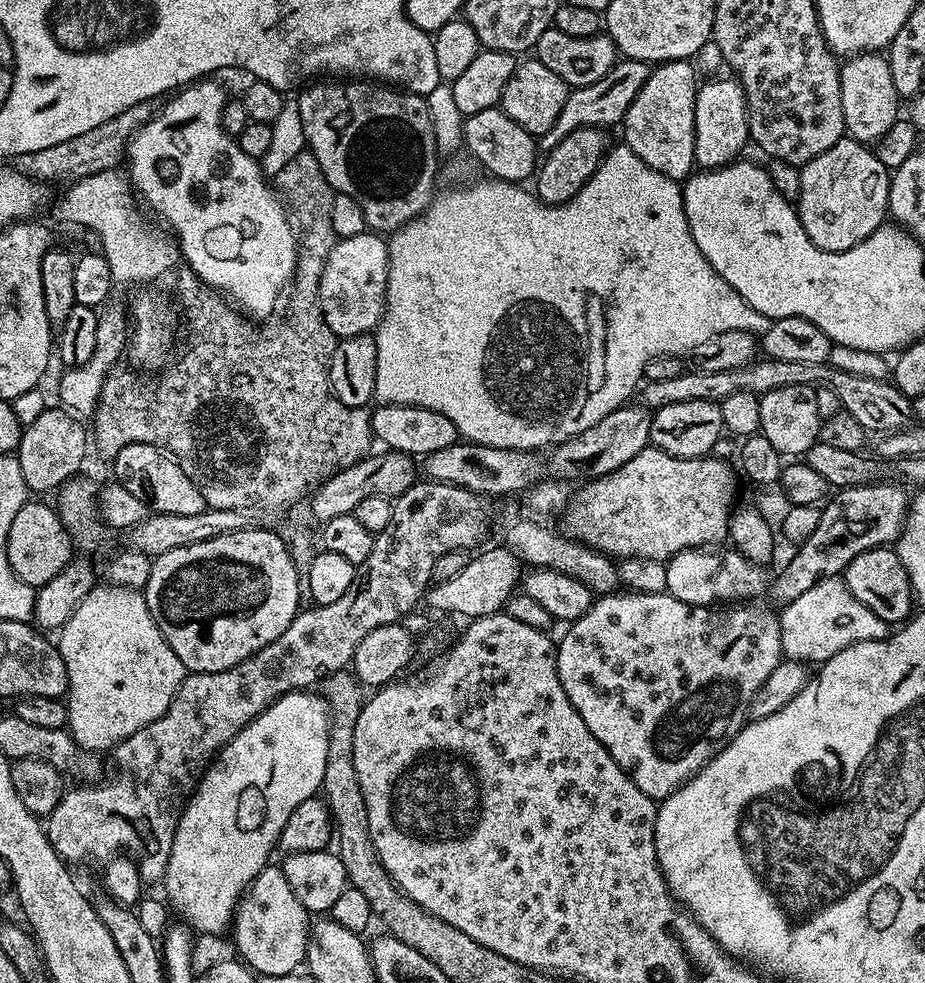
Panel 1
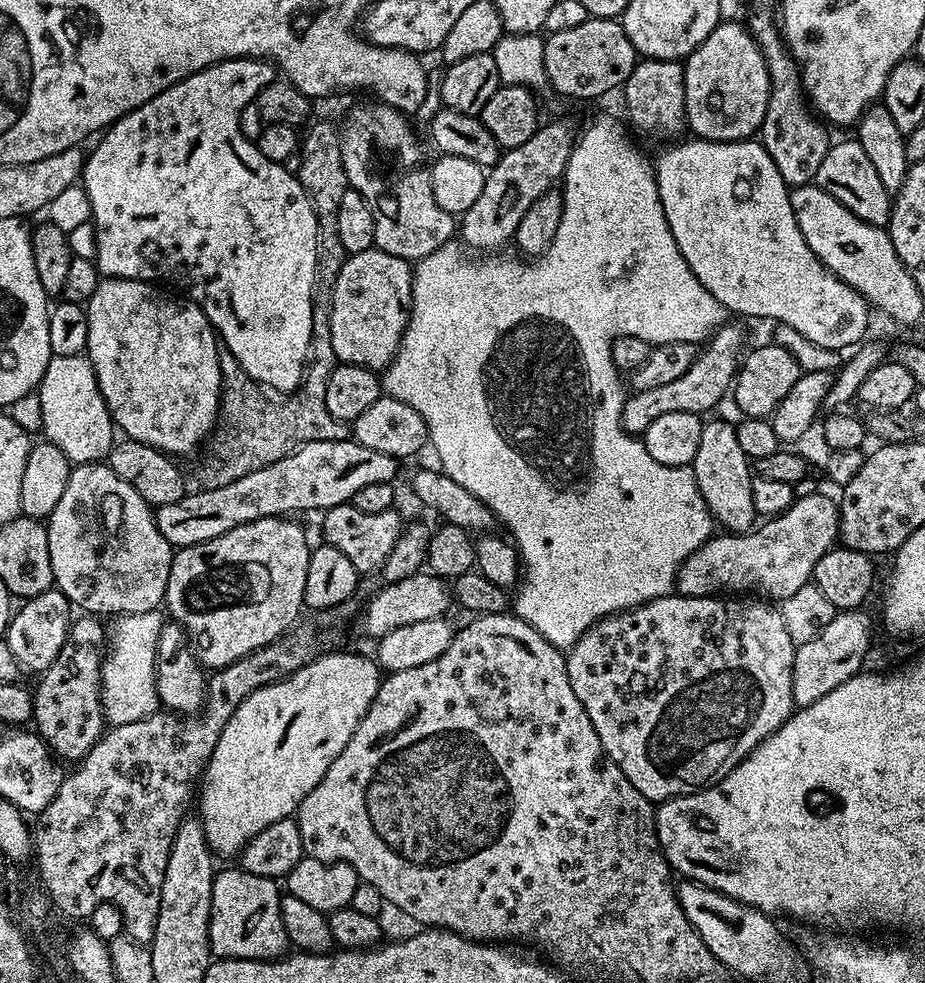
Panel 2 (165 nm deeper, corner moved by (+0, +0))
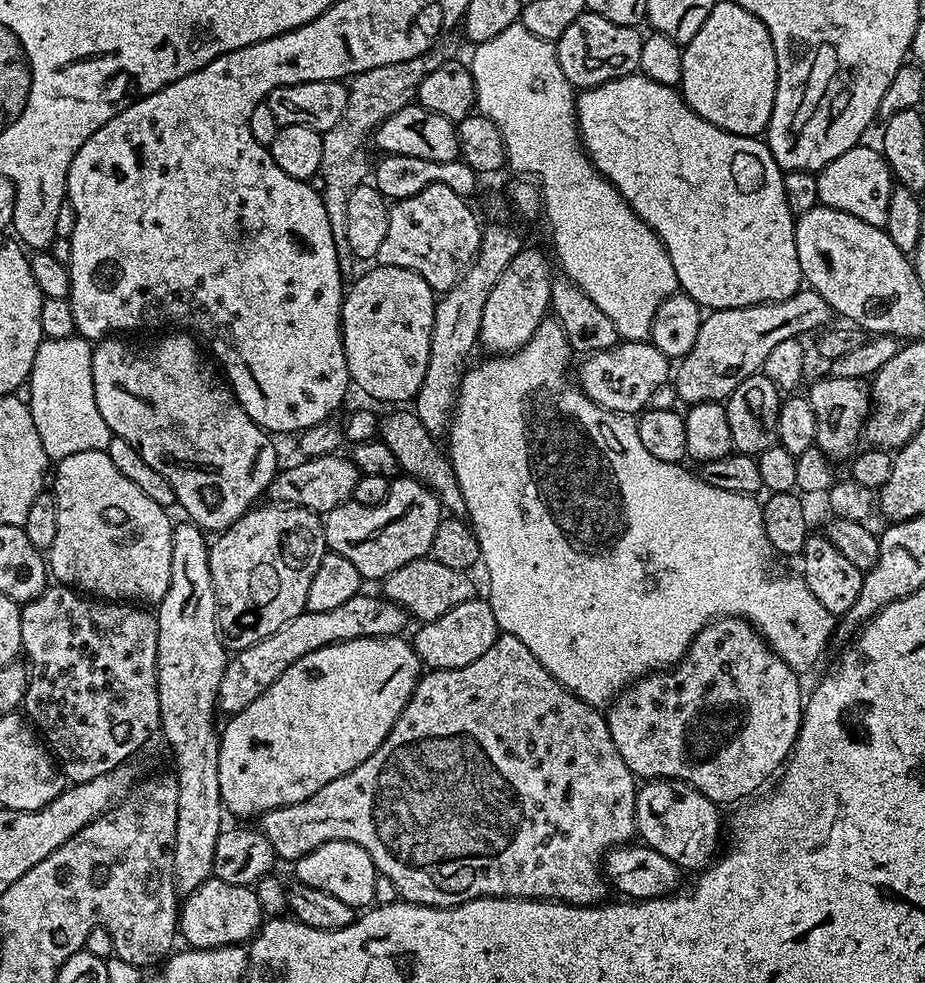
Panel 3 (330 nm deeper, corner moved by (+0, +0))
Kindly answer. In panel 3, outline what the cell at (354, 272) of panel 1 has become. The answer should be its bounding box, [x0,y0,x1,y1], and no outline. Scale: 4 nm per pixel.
[340,264,437,406]

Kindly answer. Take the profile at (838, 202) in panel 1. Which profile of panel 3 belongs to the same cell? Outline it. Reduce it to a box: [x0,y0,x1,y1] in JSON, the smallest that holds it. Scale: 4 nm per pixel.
[816,146,894,228]

